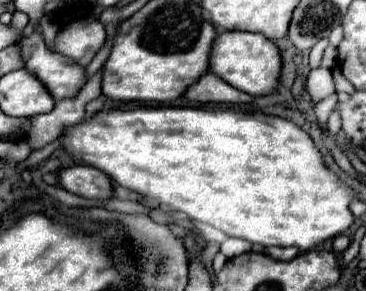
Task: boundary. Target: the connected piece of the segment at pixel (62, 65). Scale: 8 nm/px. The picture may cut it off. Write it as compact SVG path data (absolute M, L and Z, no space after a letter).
M33 31L33 35L23 37L19 47L23 53L25 69L45 85L53 99L75 97L75 93L83 87L85 69L61 53L49 51L41 31Z

